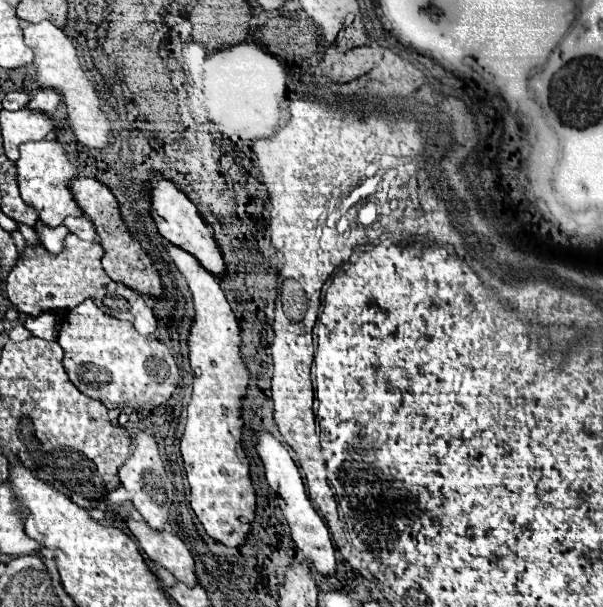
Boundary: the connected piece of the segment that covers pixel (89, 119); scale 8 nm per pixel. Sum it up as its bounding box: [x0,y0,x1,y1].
[23,21,109,149]

